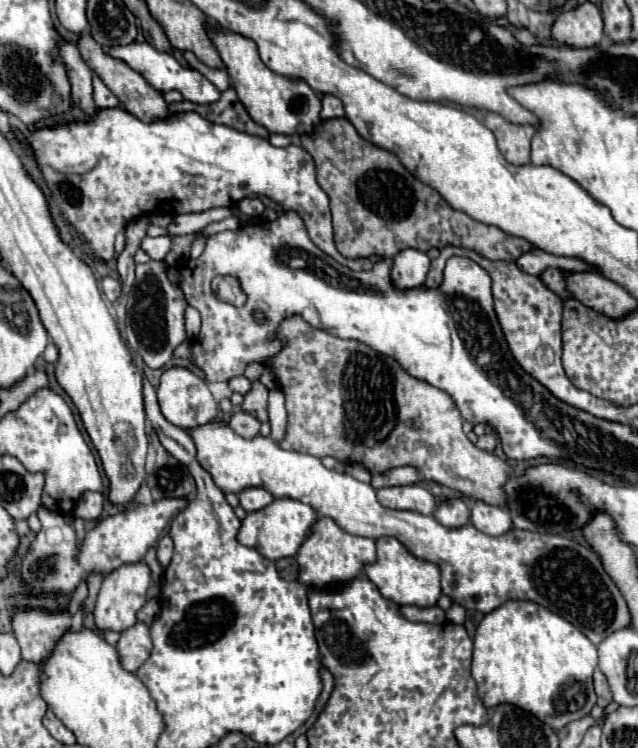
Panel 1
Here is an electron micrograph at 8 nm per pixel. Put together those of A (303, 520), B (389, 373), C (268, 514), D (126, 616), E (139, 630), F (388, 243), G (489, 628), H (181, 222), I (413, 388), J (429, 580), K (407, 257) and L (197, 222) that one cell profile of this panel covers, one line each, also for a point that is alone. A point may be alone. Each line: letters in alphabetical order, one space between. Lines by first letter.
A C
B I
D
E
F
G
H L
J
K

